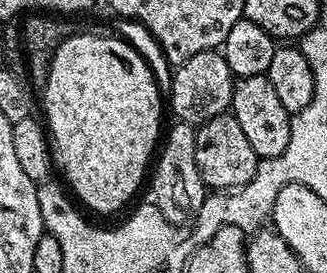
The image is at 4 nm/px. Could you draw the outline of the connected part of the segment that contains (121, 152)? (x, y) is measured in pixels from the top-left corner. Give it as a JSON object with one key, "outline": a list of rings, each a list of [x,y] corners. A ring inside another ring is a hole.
{"outline":[[[79,32],[64,40],[60,48],[56,48],[44,94],[48,134],[57,161],[58,158],[62,161],[62,170],[70,181],[69,189],[73,197],[87,211],[95,210],[98,214],[116,213],[141,186],[143,189],[164,130],[164,98],[163,95],[162,98],[158,95],[158,82],[154,79],[149,64],[122,38],[105,38],[102,34]]]}

